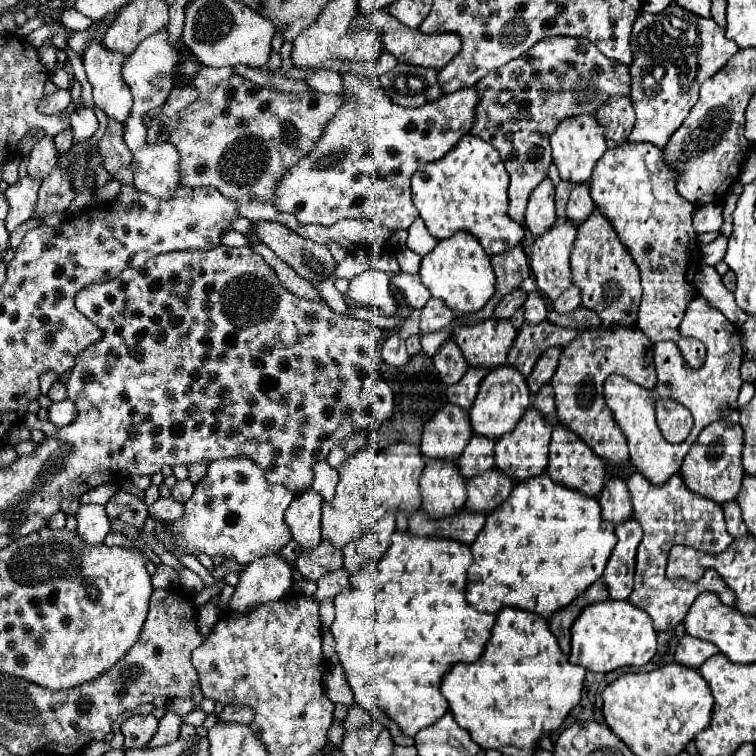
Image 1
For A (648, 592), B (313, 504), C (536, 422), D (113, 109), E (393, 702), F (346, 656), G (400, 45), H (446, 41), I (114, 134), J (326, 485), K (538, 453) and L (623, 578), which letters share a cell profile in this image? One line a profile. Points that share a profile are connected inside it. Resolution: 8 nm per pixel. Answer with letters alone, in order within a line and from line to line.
A
B
C K
D
E F
G H
I
J
L

